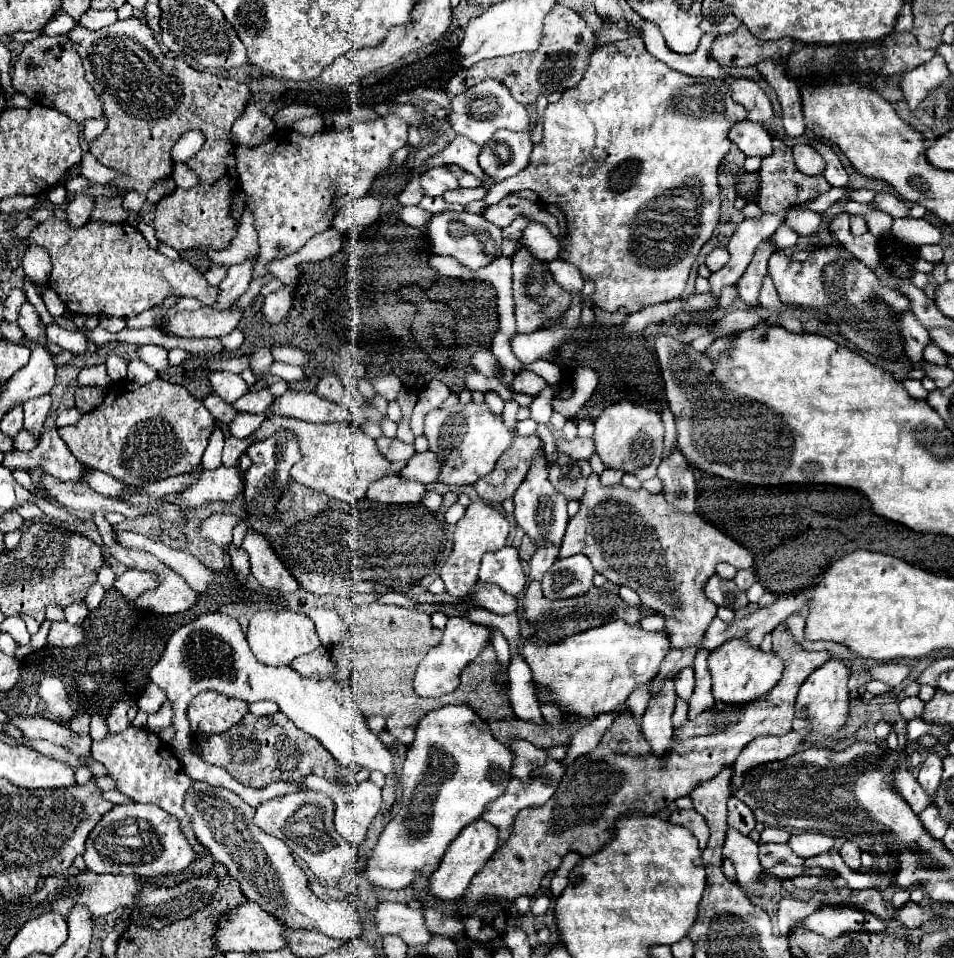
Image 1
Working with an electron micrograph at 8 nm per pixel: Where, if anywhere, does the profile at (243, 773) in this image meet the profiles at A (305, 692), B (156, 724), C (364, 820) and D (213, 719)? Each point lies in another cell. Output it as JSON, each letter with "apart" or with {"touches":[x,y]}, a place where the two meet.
{"A":{"touches":[316,738]},"B":"apart","C":{"touches":[318,776]},"D":{"touches":[225,732]}}

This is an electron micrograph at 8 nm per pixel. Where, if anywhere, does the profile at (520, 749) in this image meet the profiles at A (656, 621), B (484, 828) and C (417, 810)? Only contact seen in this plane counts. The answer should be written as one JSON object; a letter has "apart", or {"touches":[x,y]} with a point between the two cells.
{"A":"apart","B":"apart","C":{"touches":[512,760]}}

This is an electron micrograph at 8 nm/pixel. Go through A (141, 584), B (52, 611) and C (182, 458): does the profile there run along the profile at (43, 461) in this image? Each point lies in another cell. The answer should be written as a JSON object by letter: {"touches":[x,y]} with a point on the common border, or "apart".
{"A":"apart","B":"apart","C":{"touches":[69,450]}}

